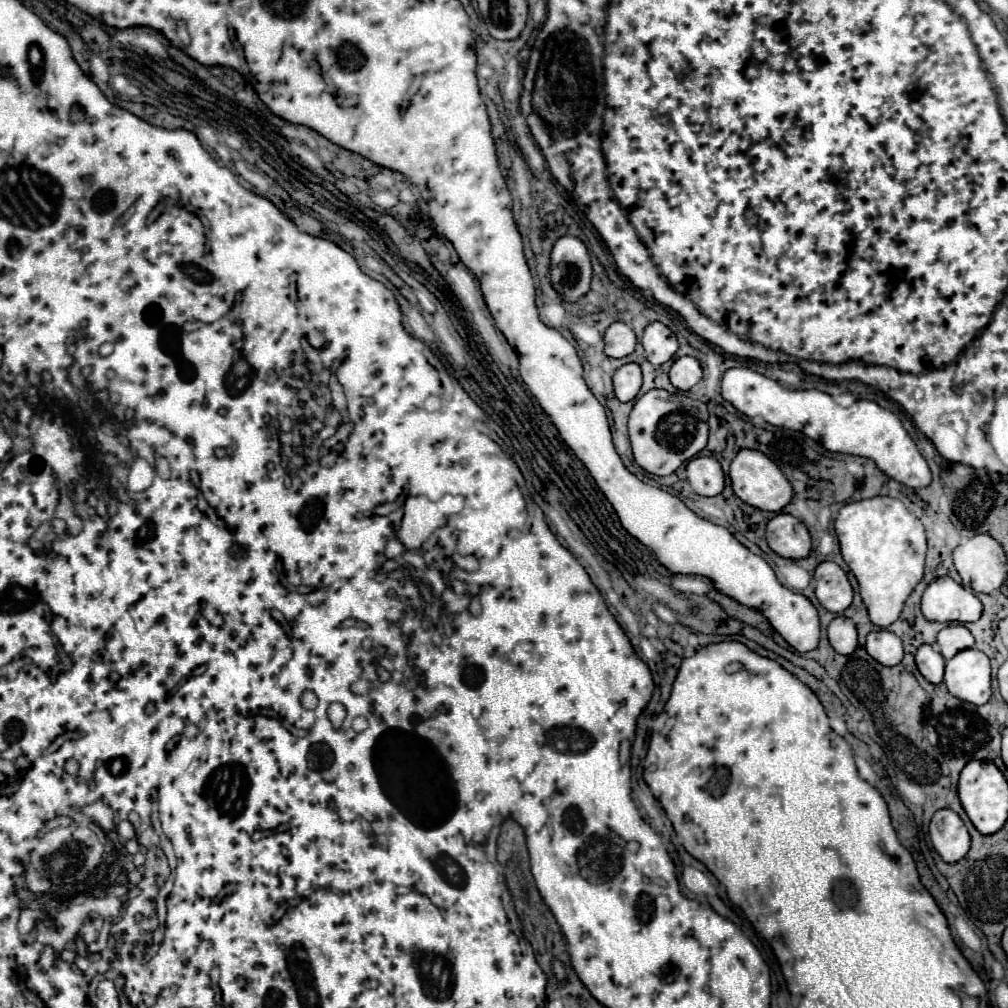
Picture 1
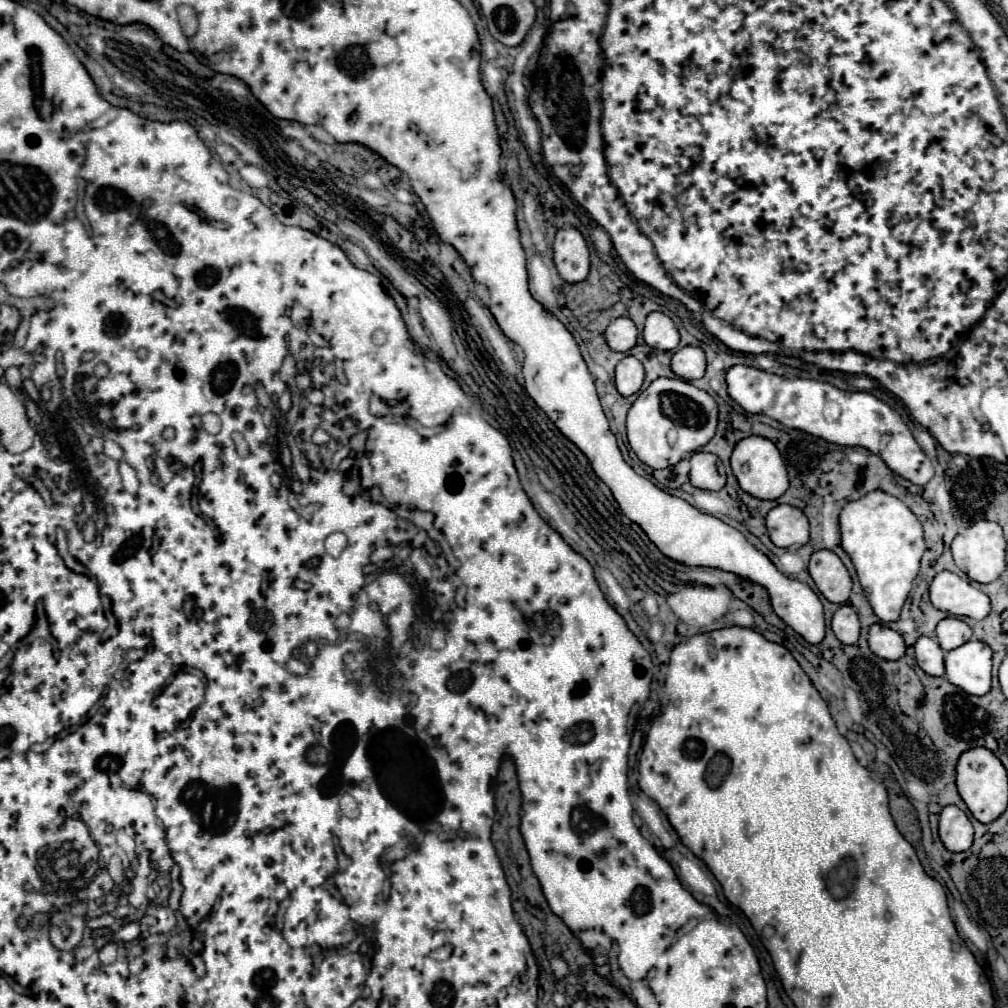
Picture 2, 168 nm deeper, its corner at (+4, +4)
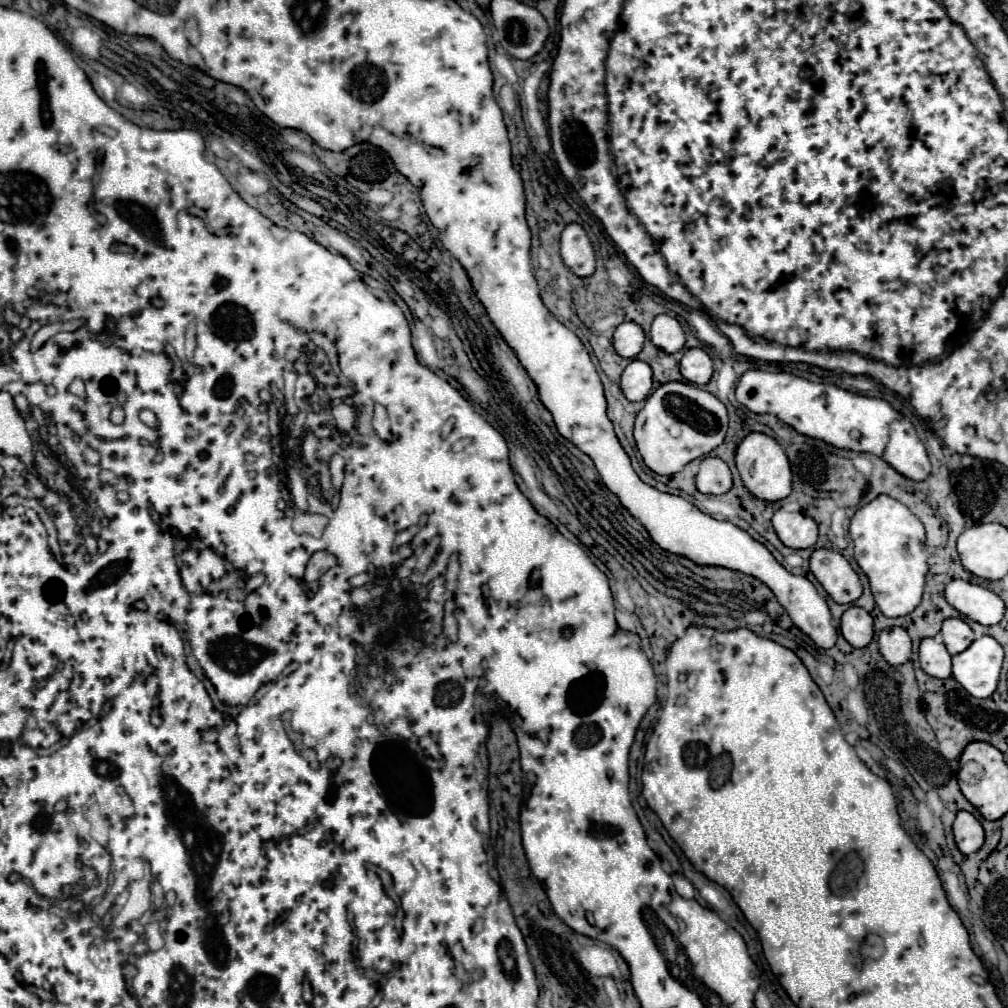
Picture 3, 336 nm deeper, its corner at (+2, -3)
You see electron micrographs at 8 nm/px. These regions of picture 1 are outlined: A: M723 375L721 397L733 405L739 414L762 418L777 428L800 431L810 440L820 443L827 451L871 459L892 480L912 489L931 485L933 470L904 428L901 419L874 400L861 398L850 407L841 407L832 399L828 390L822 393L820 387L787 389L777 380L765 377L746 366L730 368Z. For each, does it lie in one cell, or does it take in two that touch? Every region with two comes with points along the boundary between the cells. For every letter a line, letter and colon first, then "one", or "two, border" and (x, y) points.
A: one

